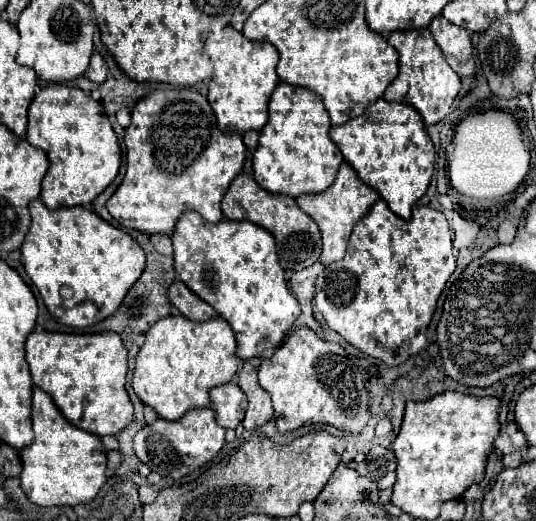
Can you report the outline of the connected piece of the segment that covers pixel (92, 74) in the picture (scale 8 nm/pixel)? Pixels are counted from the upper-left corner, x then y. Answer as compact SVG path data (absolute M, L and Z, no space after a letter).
M94 52L94 54L92 54L92 60L90 60L90 66L88 66L88 70L86 70L86 76L88 76L92 82L102 84L102 82L106 80L106 74L108 74L108 68L106 68L104 58L102 58L98 52Z

